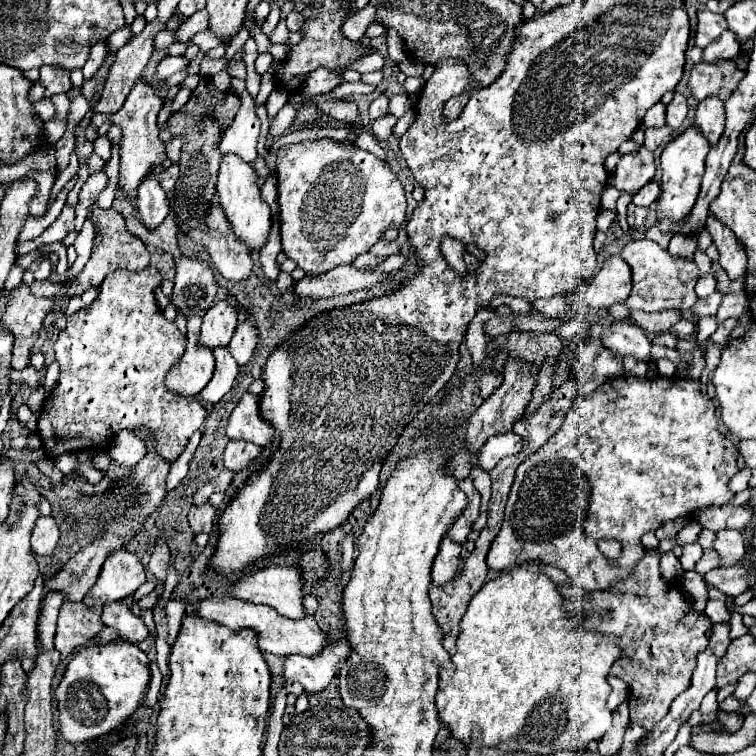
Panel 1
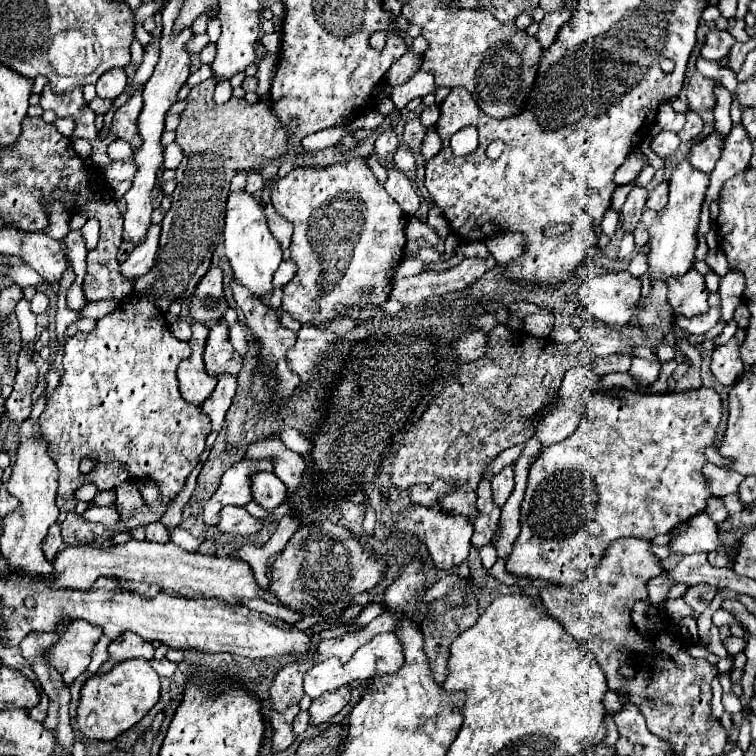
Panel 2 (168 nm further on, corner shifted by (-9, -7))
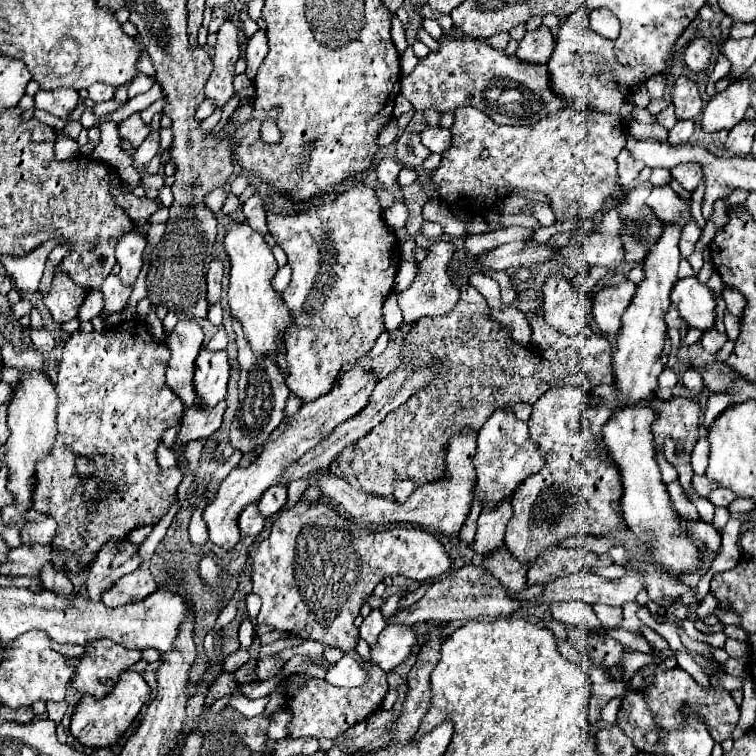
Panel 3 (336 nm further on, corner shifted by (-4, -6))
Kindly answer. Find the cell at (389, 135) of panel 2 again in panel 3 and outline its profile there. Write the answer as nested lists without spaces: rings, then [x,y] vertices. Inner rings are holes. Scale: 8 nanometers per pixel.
[[[391,158],[379,160],[379,164],[377,164],[377,178],[379,178],[379,182],[385,188],[391,188],[393,184],[397,184],[397,174],[399,174],[401,168],[403,166],[397,160],[391,160]]]

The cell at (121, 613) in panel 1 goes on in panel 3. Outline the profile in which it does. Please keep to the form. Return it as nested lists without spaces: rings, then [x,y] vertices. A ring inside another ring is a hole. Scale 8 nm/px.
[[[111,640],[87,644],[87,654],[75,658],[75,674],[71,678],[73,688],[89,692],[95,698],[103,698],[115,684],[115,678],[141,660],[139,650],[127,650]]]

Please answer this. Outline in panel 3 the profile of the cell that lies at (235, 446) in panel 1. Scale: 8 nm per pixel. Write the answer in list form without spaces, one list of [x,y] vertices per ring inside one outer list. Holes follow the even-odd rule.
[[[275,484],[275,486],[269,486],[261,500],[259,500],[259,512],[263,516],[271,516],[275,512],[281,510],[281,506],[285,504],[285,498],[287,498],[287,486],[283,484]]]

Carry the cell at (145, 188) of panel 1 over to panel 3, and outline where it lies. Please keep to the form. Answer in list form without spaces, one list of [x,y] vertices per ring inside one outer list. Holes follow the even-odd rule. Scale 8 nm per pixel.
[[[109,274],[101,286],[101,292],[105,294],[105,310],[107,312],[121,312],[125,302],[131,296],[131,290],[133,290],[133,284],[123,286],[121,278],[117,274]]]

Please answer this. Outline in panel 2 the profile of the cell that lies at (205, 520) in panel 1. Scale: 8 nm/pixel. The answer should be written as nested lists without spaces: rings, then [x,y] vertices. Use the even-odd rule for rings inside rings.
[[[224,507],[220,513],[220,523],[218,529],[222,533],[230,533],[230,535],[254,535],[258,531],[262,531],[264,521],[262,519],[254,519],[244,507]]]

